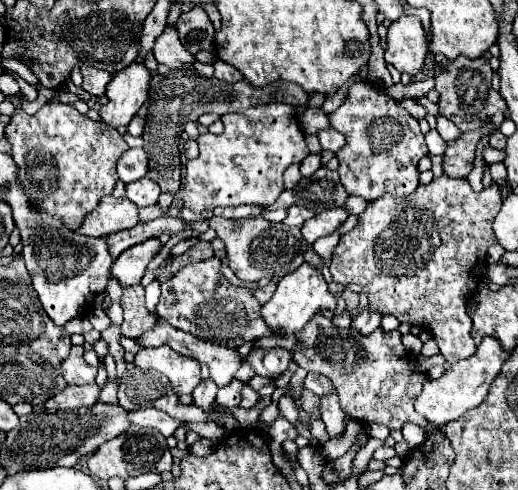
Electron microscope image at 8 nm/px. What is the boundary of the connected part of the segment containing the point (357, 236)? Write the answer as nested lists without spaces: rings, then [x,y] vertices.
[[[449,176],[435,178],[427,186],[419,186],[411,196],[383,196],[371,200],[359,218],[359,224],[341,236],[331,256],[329,272],[337,284],[357,284],[367,294],[371,308],[381,314],[395,314],[399,322],[419,326],[435,338],[439,352],[453,366],[475,354],[471,338],[471,318],[467,314],[467,298],[471,298],[481,282],[487,248],[497,242],[493,220],[501,208],[501,192],[493,184],[483,192],[473,192],[467,180]]]

